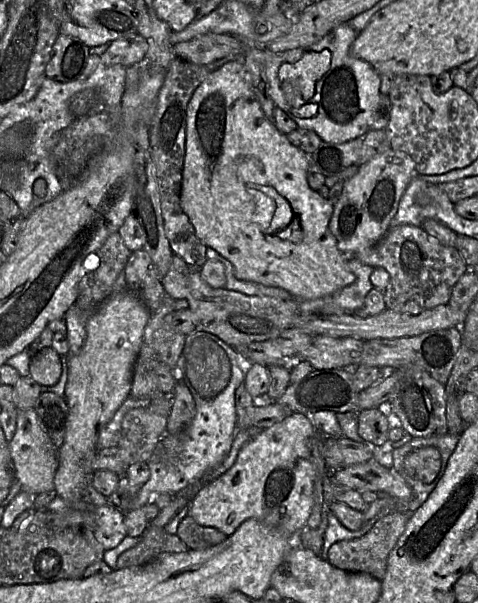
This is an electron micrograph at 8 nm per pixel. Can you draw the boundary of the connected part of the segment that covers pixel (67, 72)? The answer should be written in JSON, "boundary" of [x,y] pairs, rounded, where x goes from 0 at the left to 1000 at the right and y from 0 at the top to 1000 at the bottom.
{"boundary":[[[123,56],[96,108],[98,129],[119,136],[146,136],[176,116],[188,91],[188,78],[163,63]]]}

